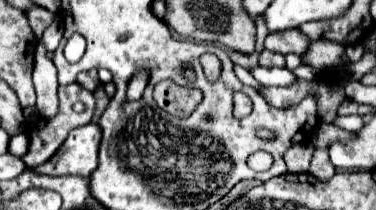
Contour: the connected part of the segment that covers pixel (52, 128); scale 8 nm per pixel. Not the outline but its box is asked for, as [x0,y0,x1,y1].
[23,82,95,168]

